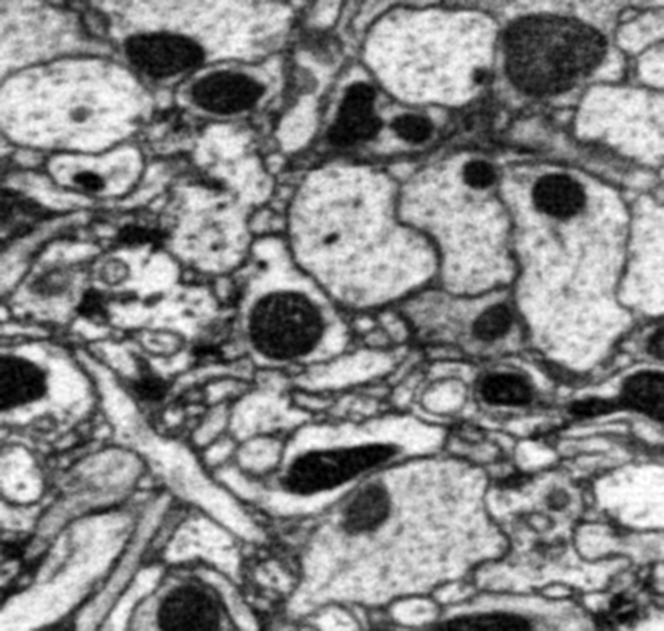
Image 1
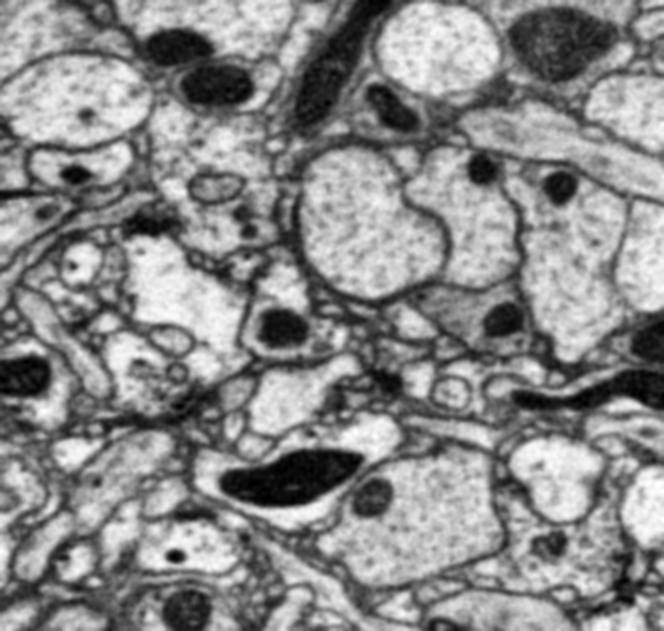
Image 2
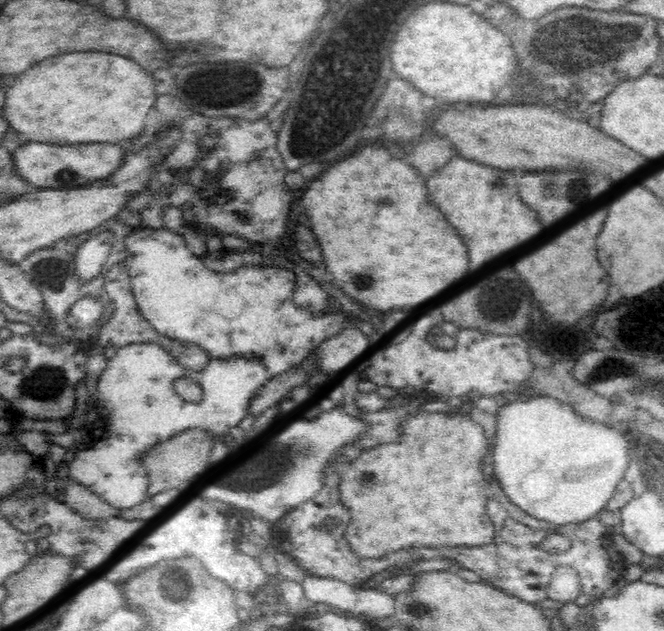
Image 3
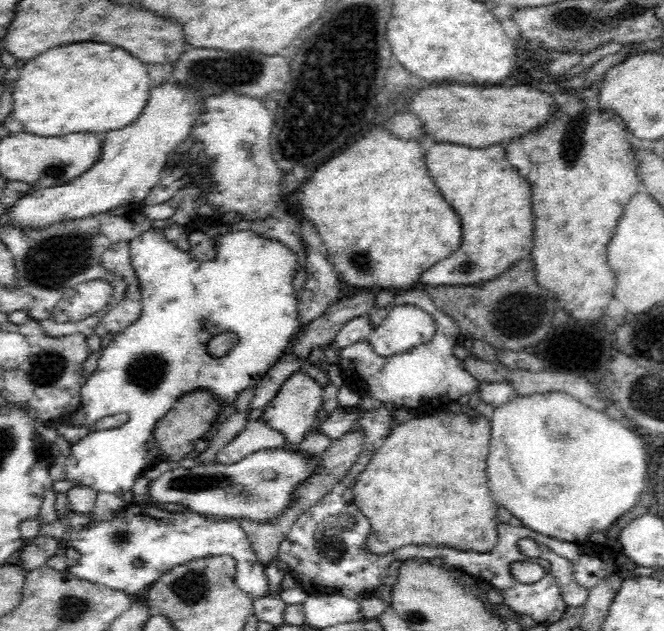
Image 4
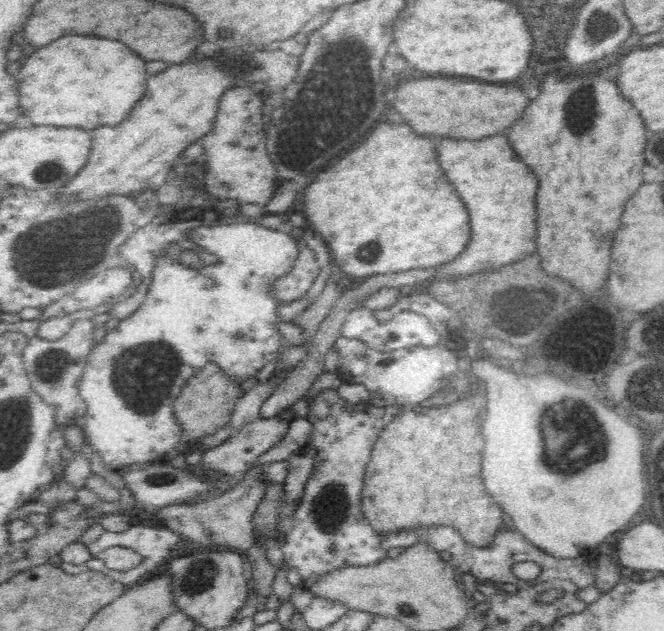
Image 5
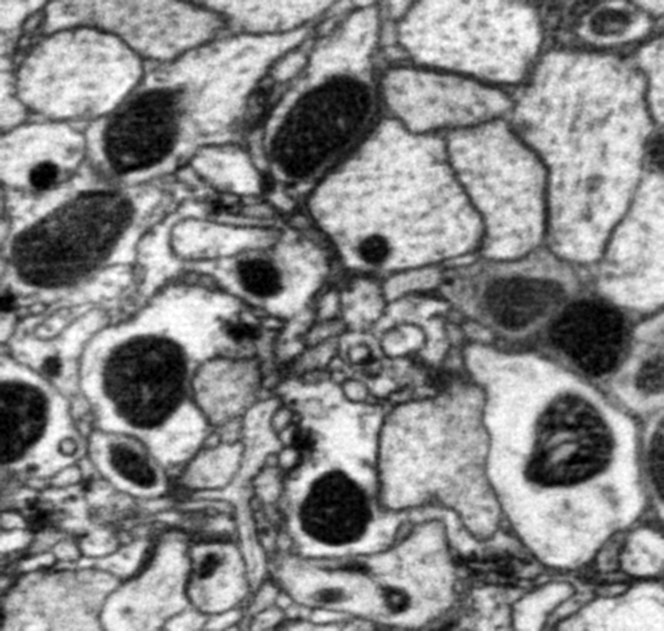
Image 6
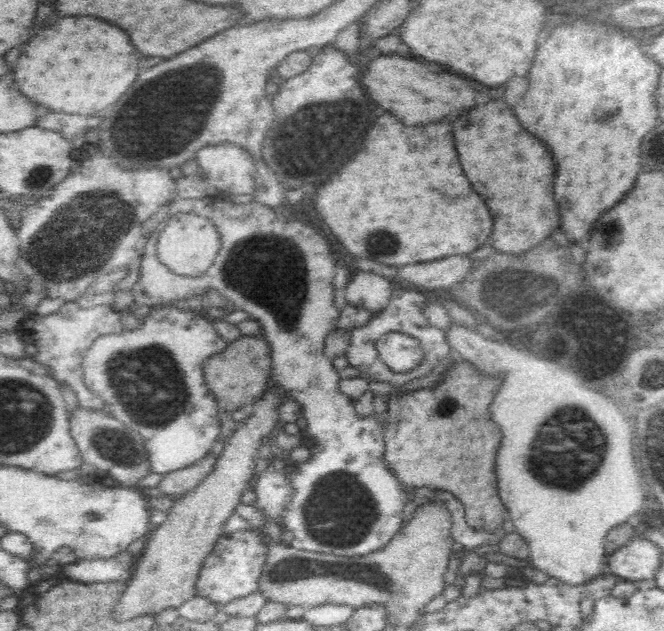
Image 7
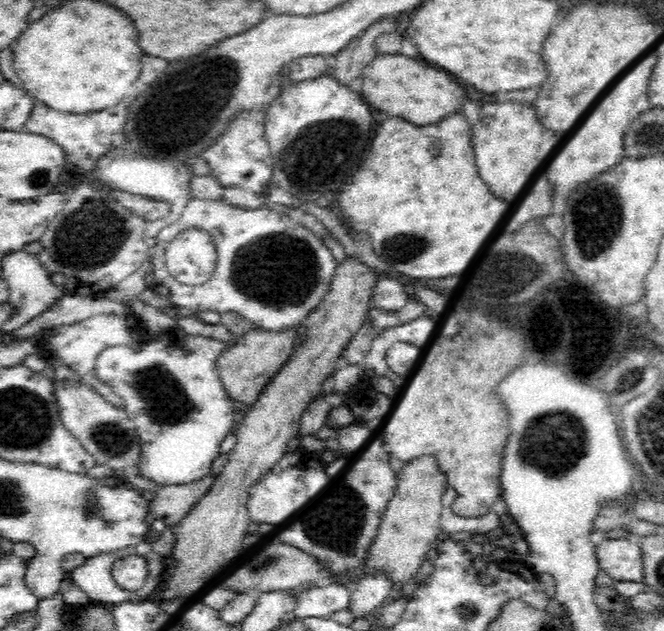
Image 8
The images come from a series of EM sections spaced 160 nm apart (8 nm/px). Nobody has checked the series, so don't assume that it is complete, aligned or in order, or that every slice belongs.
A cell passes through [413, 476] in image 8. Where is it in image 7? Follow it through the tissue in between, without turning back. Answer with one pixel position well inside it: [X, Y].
[408, 573]

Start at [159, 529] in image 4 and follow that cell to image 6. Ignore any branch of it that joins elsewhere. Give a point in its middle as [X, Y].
[127, 562]

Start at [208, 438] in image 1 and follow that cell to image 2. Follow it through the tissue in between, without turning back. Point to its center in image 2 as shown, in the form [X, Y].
[232, 393]

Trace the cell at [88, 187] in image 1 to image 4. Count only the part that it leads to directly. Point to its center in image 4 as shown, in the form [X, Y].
[39, 161]

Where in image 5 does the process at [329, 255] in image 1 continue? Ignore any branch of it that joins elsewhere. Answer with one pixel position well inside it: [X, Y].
[388, 207]

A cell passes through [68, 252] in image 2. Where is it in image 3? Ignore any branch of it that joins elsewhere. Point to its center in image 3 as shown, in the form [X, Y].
[92, 256]

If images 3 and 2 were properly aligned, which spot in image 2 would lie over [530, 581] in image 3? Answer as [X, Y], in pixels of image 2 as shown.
[534, 587]

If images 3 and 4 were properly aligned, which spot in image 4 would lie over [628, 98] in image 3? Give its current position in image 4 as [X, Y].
[617, 82]

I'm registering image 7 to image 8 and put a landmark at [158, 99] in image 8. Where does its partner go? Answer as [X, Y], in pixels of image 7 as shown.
[154, 96]

